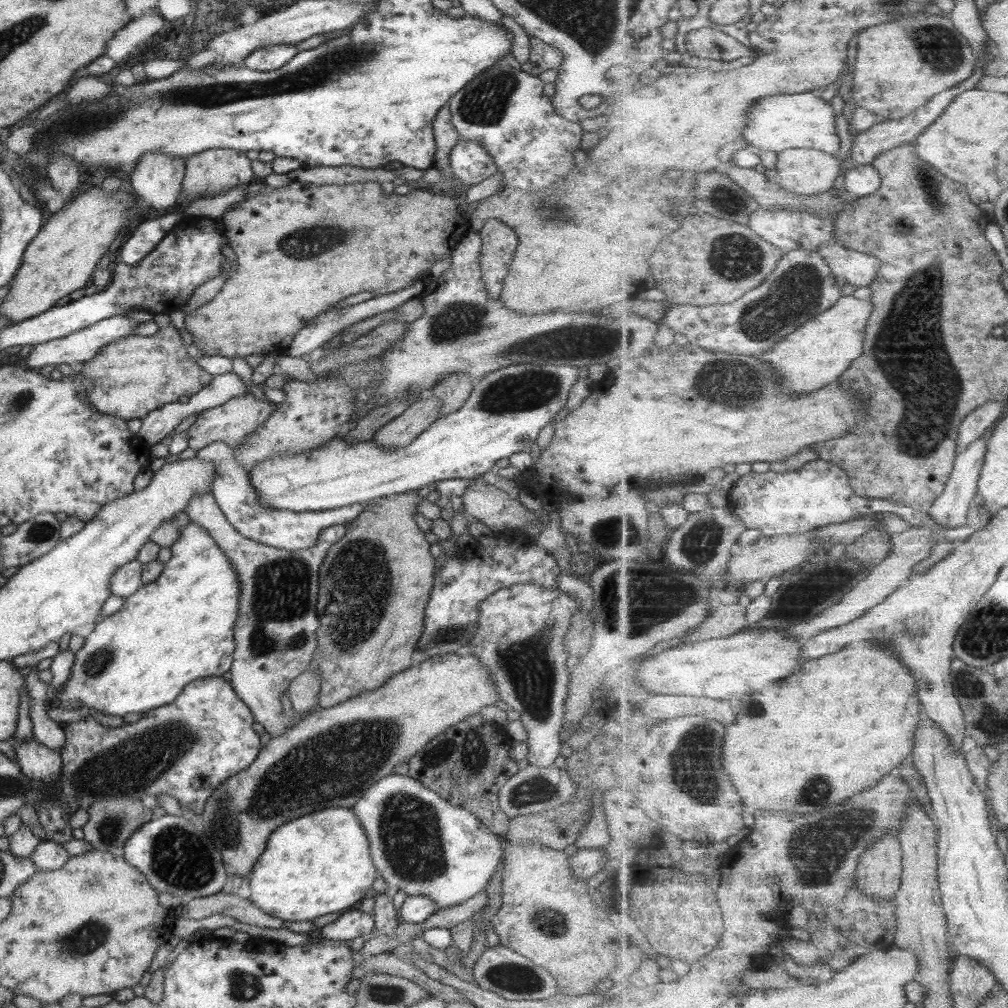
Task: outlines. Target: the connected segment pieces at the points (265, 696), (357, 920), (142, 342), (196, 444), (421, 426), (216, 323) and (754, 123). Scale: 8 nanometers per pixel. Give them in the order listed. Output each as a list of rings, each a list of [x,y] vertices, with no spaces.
[[[210,493],[190,498],[184,512],[190,518],[190,522],[197,523],[208,532],[208,535],[217,543],[217,548],[223,552],[225,560],[229,560],[237,573],[240,595],[238,596],[237,618],[233,625],[234,651],[233,660],[228,670],[231,674],[230,685],[235,696],[249,708],[254,721],[260,724],[273,739],[289,727],[288,719],[283,716],[281,711],[279,697],[288,687],[290,680],[293,680],[293,677],[301,674],[309,666],[317,646],[315,631],[320,625],[316,612],[319,565],[325,558],[325,552],[343,536],[346,526],[333,525],[324,528],[318,536],[318,541],[313,546],[309,546],[309,549],[283,551],[241,536],[225,520]]]
[[[362,910],[346,911],[334,922],[325,924],[315,931],[314,939],[351,942],[354,938],[366,936],[373,931],[374,921],[371,913]]]
[[[165,316],[165,322],[159,324],[158,331],[151,336],[124,336],[100,348],[91,360],[75,365],[75,369],[90,380],[86,388],[88,402],[101,414],[123,421],[140,420],[164,404],[177,402],[179,396],[190,397],[205,388],[213,376],[187,355],[177,331]]]
[[[248,391],[242,396],[231,398],[221,406],[202,410],[193,424],[186,430],[187,445],[194,451],[199,451],[215,442],[221,442],[231,449],[235,448],[235,446],[243,444],[243,438],[253,434],[263,424],[263,421],[267,420],[267,416],[275,407],[276,404],[269,402],[268,399],[257,400]]]
[[[426,395],[411,403],[397,418],[381,426],[372,437],[379,449],[403,449],[438,419],[440,402]]]
[[[291,181],[280,188],[266,185],[251,197],[247,197],[239,202],[233,210],[225,211],[219,219],[225,228],[228,246],[236,254],[237,265],[235,266],[235,272],[229,274],[229,280],[223,284],[217,292],[217,296],[211,302],[207,302],[205,306],[195,308],[191,312],[187,311],[187,314],[184,315],[184,325],[187,332],[192,336],[194,346],[203,355],[224,356],[230,359],[236,356],[249,356],[249,354],[265,356],[271,354],[271,352],[278,355],[287,350],[293,337],[298,333],[298,330],[301,330],[306,325],[308,320],[315,318],[318,314],[326,310],[328,311],[332,306],[336,306],[339,300],[347,298],[349,294],[375,292],[375,296],[385,295],[407,288],[419,280],[427,280],[431,266],[438,260],[450,256],[450,252],[471,229],[468,222],[470,212],[469,210],[459,211],[457,209],[459,201],[454,196],[433,195],[427,193],[427,191],[420,190],[420,188],[411,188],[404,195],[397,195],[394,192],[391,195],[384,195],[378,182],[369,181],[351,184],[311,184]]]
[[[816,92],[777,94],[759,99],[751,107],[744,137],[748,148],[770,150],[775,154],[792,148],[814,148],[836,155],[841,148],[836,112],[831,103],[823,100]]]

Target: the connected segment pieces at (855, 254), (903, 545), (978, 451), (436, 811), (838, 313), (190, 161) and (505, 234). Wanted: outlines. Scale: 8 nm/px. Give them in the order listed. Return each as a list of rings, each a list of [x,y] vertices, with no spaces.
[[[841,242],[824,244],[816,252],[826,257],[836,276],[843,277],[857,288],[869,287],[881,270],[882,262],[876,256],[846,247]]]
[[[914,526],[906,531],[890,533],[890,535],[892,536],[893,548],[890,556],[887,556],[887,559],[883,560],[881,564],[873,565],[869,576],[865,580],[859,582],[851,592],[843,596],[841,602],[823,610],[817,618],[813,618],[809,622],[797,623],[789,627],[786,632],[797,640],[804,640],[815,637],[821,631],[829,630],[831,627],[840,627],[861,618],[861,615],[865,614],[867,610],[880,605],[890,594],[893,594],[905,583],[913,574],[913,568],[919,562],[923,562],[931,556],[933,546],[935,546],[936,541],[941,539],[940,535],[935,534],[931,529]]]
[[[981,438],[975,440],[973,445],[959,450],[951,478],[947,484],[946,492],[937,498],[933,503],[934,507],[931,512],[929,512],[931,518],[937,524],[940,524],[940,526],[944,526],[945,528],[957,528],[967,524],[967,516],[969,516],[971,504],[979,501],[978,485],[989,448],[987,444],[989,444],[989,439],[983,440],[983,438]]]
[[[388,774],[384,776],[373,786],[369,786],[369,790],[355,802],[355,808],[353,808],[357,820],[361,823],[362,829],[365,831],[369,841],[370,857],[373,866],[378,870],[378,875],[383,878],[385,884],[389,890],[398,891],[402,890],[405,895],[408,896],[425,896],[426,899],[433,900],[435,906],[438,909],[451,908],[451,906],[457,906],[461,902],[465,902],[467,898],[473,898],[479,891],[483,891],[486,886],[489,877],[495,872],[501,860],[503,860],[503,841],[502,838],[495,838],[492,832],[489,832],[472,814],[461,810],[461,808],[455,808],[451,804],[447,804],[445,800],[441,800],[435,792],[423,788],[417,780],[413,778],[407,778],[407,776],[399,776],[399,774]]]
[[[843,296],[828,311],[808,320],[801,328],[786,336],[785,340],[777,343],[773,350],[757,357],[775,366],[775,370],[785,380],[787,392],[791,396],[815,392],[815,390],[839,380],[845,374],[845,370],[849,370],[849,366],[852,366],[854,360],[863,354],[866,328],[874,307],[869,298]]]
[[[209,149],[194,155],[189,155],[184,161],[184,175],[182,178],[182,191],[185,198],[197,196],[212,197],[217,193],[229,190],[230,188],[248,184],[256,180],[249,167],[250,160],[241,151],[233,149]]]
[[[487,219],[481,228],[475,230],[480,238],[480,251],[478,254],[481,280],[486,288],[489,298],[497,299],[500,295],[504,278],[509,273],[510,264],[517,246],[516,234],[502,224],[500,220]]]

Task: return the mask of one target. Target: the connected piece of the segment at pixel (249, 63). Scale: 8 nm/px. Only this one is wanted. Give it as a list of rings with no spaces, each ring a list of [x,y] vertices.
[[[267,44],[263,48],[250,52],[243,61],[243,66],[249,71],[278,71],[293,55],[297,44]]]

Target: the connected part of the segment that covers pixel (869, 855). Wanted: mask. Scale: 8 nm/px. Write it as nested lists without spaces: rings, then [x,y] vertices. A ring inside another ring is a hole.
[[[892,832],[863,852],[856,870],[856,884],[875,901],[896,899],[902,885],[904,850],[899,834]]]

